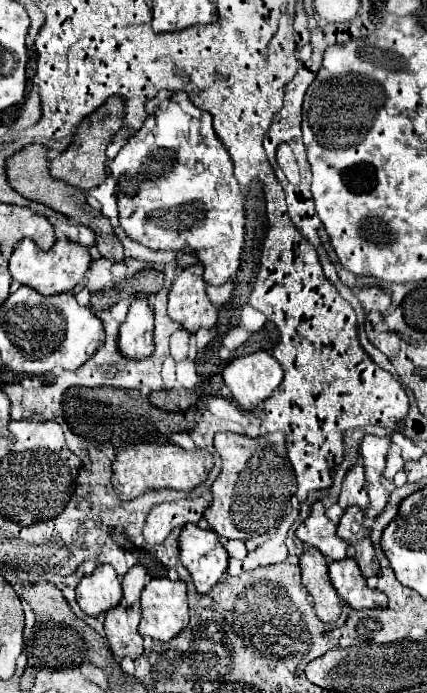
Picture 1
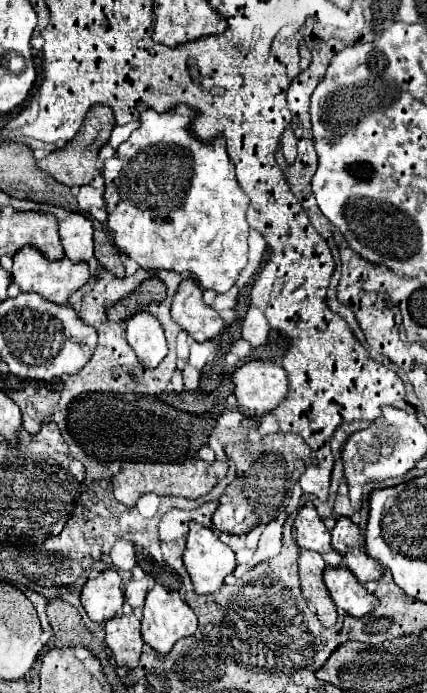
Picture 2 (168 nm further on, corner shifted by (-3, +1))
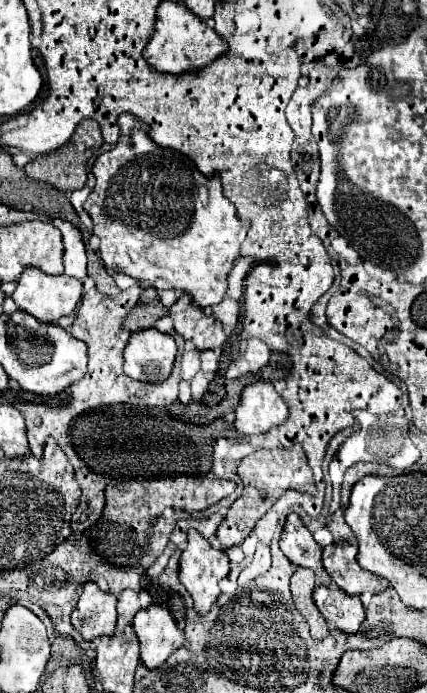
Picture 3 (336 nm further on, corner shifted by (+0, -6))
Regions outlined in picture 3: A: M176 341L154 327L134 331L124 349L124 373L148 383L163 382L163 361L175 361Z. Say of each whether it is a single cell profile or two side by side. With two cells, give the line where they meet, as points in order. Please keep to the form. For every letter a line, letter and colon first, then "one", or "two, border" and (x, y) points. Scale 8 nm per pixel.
A: one

